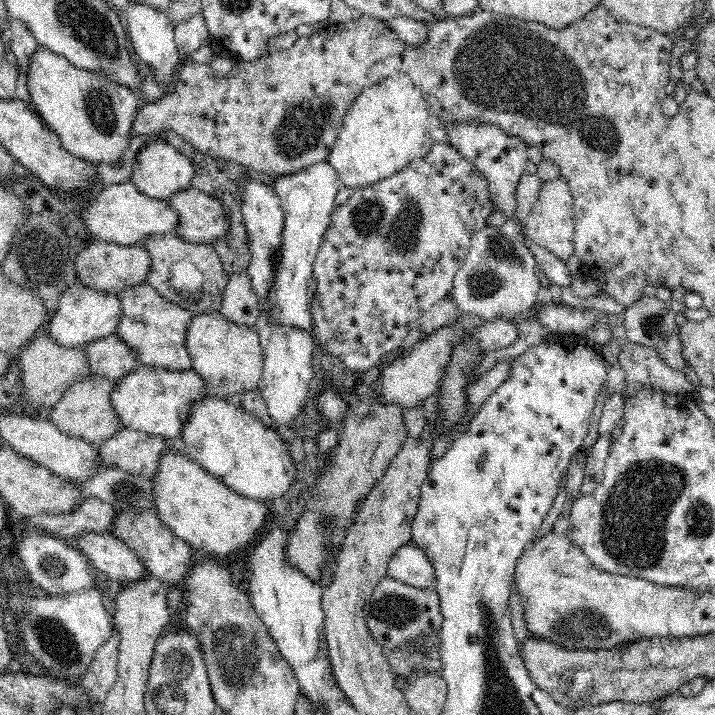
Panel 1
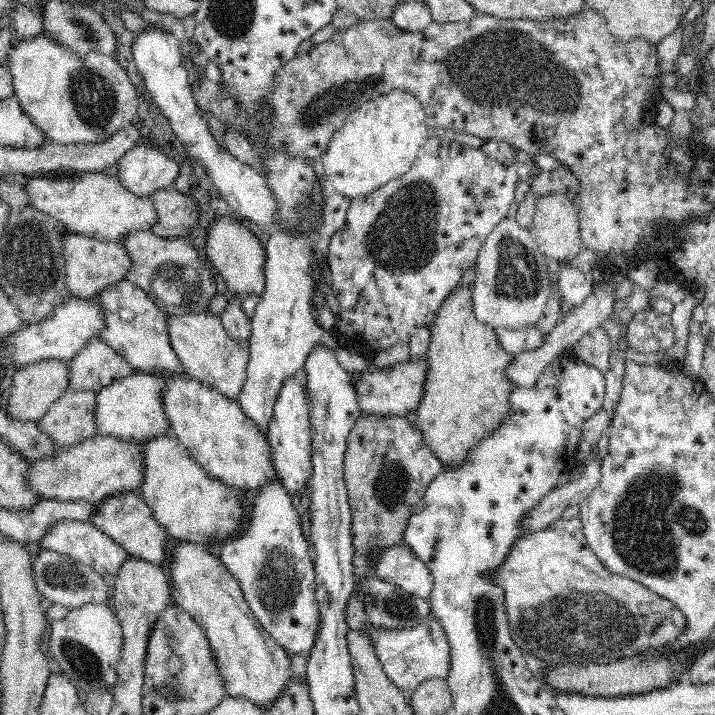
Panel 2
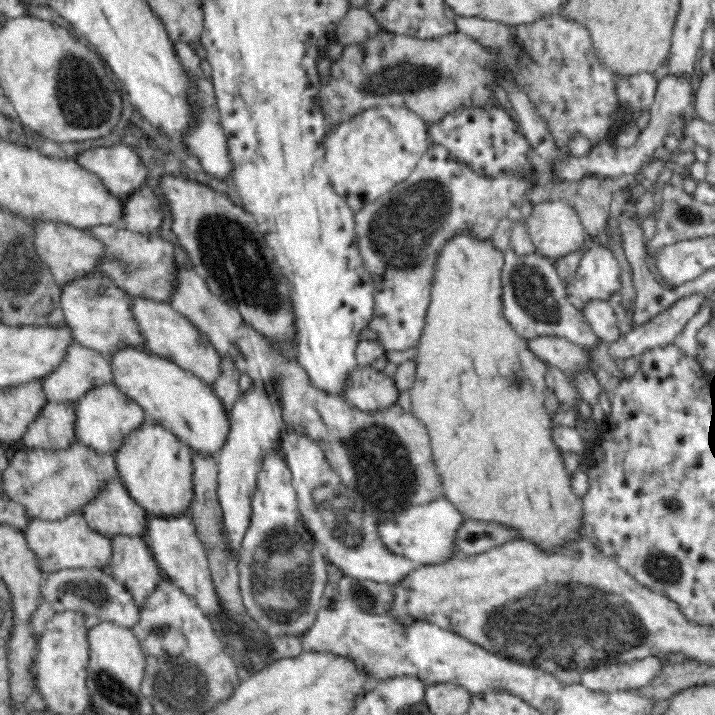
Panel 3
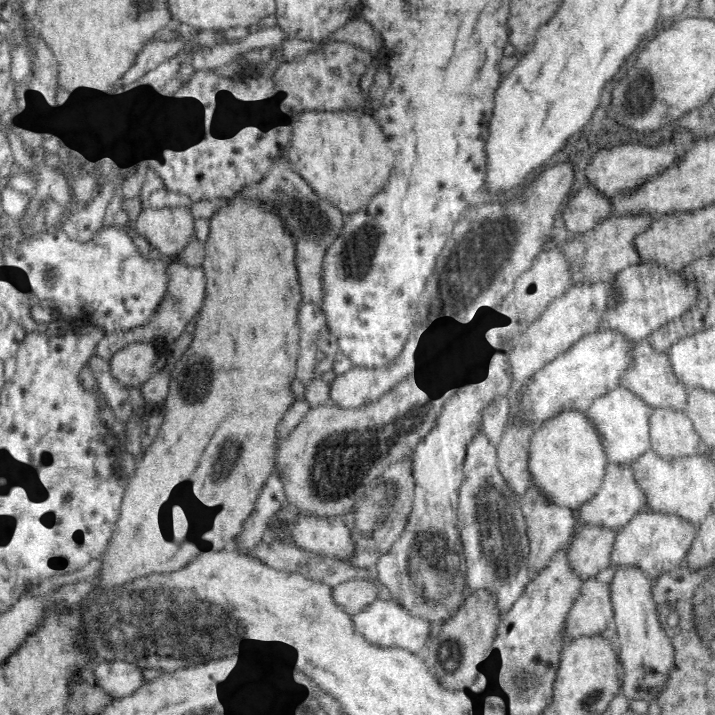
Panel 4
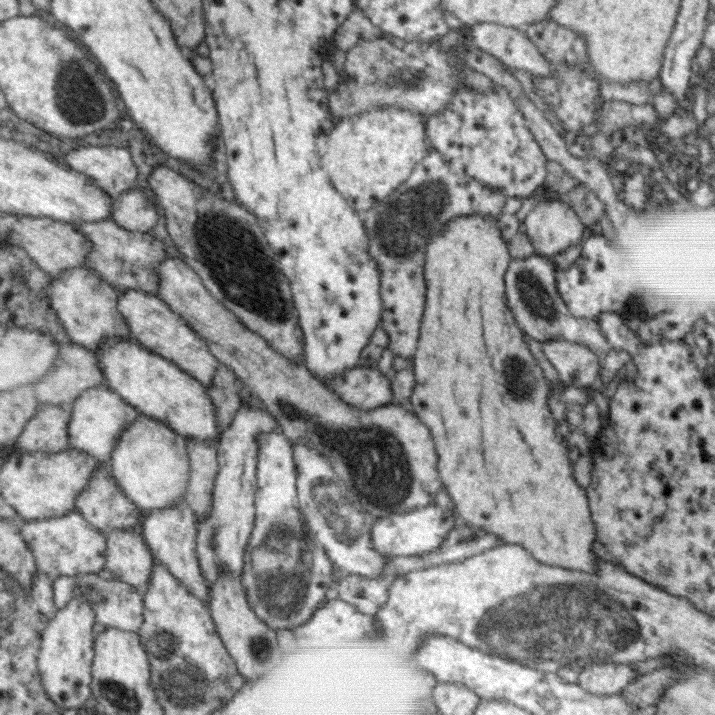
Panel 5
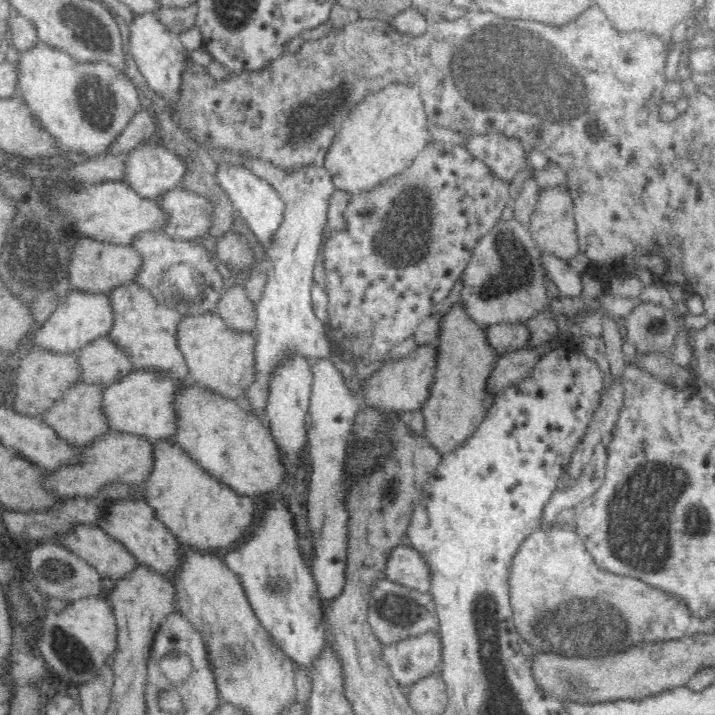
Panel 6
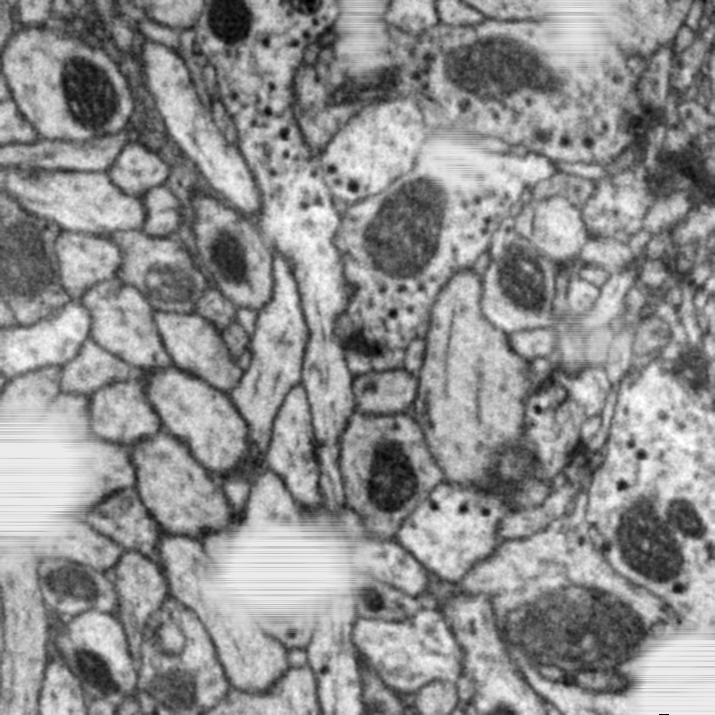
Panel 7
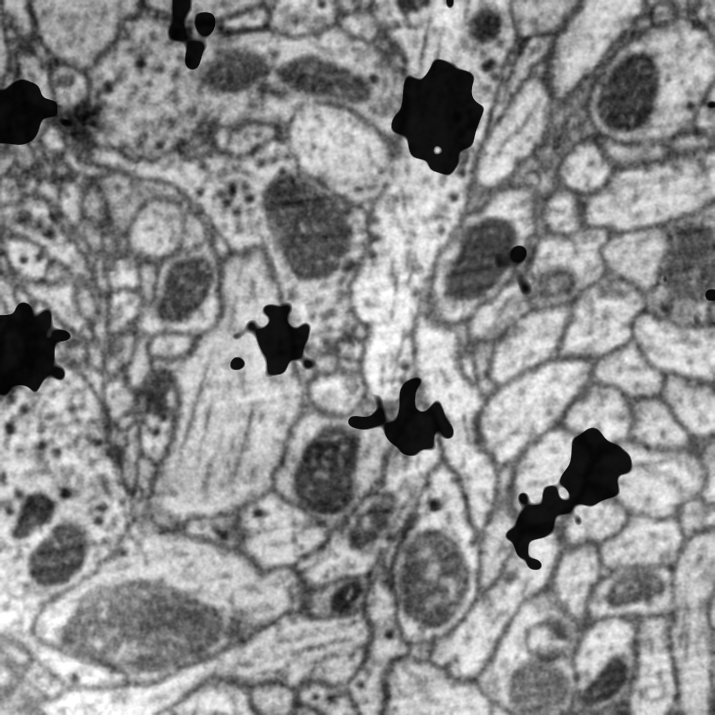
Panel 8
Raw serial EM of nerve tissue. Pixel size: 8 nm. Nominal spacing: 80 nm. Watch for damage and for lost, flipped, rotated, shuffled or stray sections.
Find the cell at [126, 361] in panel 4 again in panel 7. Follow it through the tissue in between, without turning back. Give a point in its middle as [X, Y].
[531, 343]

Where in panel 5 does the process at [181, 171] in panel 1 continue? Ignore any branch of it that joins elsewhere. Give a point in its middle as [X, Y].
[113, 169]

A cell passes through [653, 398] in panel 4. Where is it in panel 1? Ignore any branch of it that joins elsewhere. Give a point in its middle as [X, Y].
[111, 357]

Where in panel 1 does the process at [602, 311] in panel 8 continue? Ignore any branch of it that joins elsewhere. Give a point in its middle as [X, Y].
[156, 329]

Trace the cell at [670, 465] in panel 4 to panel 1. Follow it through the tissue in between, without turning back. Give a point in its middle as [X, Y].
[138, 452]

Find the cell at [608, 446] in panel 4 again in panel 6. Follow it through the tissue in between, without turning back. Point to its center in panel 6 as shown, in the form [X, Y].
[144, 403]

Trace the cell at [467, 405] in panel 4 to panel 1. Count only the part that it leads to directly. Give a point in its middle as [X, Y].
[290, 606]

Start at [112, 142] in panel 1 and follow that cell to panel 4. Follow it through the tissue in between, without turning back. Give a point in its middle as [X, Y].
[676, 72]

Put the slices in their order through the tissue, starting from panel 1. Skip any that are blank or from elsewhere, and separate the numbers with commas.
1, 6, 2, 7, 8, 3, 5, 4

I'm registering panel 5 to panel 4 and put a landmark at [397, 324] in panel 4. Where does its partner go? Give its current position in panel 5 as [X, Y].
[317, 324]

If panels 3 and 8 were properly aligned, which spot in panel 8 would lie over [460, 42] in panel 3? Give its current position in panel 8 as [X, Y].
[254, 42]

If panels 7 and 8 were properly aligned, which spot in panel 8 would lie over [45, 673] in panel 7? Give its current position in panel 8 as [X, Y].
[669, 673]

